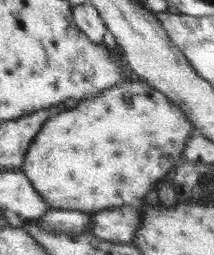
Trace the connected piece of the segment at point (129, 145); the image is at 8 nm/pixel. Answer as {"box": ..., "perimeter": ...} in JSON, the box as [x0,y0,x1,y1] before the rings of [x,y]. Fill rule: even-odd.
{"box":[20,77,194,213],"perimeter":[[[137,77],[119,82],[113,88],[103,90],[98,96],[94,98],[85,98],[79,101],[79,105],[73,109],[66,109],[58,113],[55,118],[50,118],[45,122],[44,128],[34,137],[33,144],[29,146],[29,150],[25,156],[25,162],[20,166],[20,170],[31,180],[32,186],[36,192],[48,206],[52,209],[64,210],[79,210],[82,212],[95,213],[104,209],[112,209],[114,207],[121,207],[124,205],[136,205],[136,200],[142,200],[144,194],[148,194],[148,190],[154,186],[156,180],[160,180],[164,175],[171,176],[174,169],[182,164],[182,151],[185,149],[185,144],[189,140],[190,133],[194,134],[193,123],[185,117],[184,111],[176,102],[170,102],[170,99],[162,94],[161,91],[156,90],[150,86],[148,82]]]}

